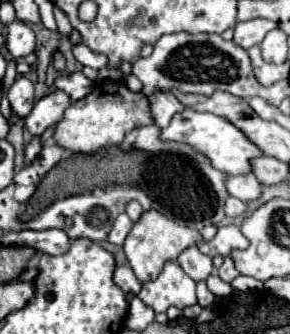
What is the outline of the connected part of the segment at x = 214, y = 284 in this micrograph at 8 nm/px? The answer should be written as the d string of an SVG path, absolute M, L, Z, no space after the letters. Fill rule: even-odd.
M212 274L212 276L206 280L206 284L208 284L208 290L210 290L214 296L232 296L232 292L234 292L232 284L220 280L216 274Z

